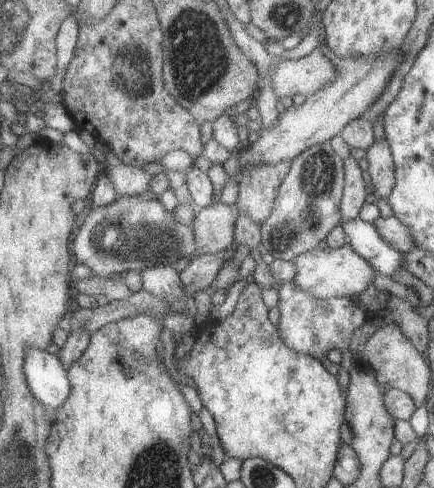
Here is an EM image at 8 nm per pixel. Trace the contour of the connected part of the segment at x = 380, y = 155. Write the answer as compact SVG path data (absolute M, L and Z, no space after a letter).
M386 139L374 140L374 144L365 150L368 163L365 178L372 185L372 194L376 201L387 200L395 183L392 154Z

